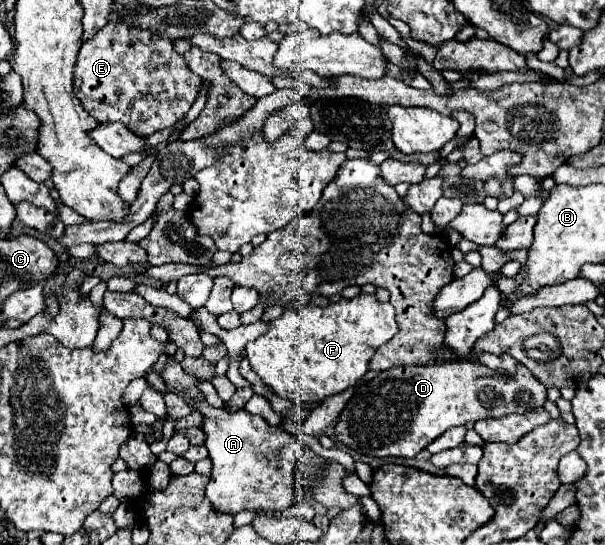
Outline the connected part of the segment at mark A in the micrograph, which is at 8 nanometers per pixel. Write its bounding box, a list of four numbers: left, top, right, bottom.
[194,401,302,515]

